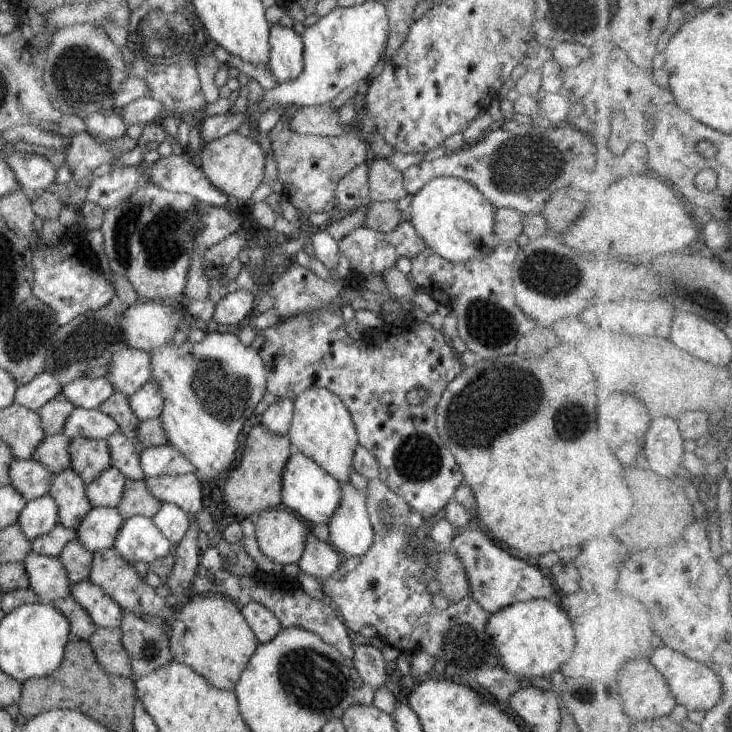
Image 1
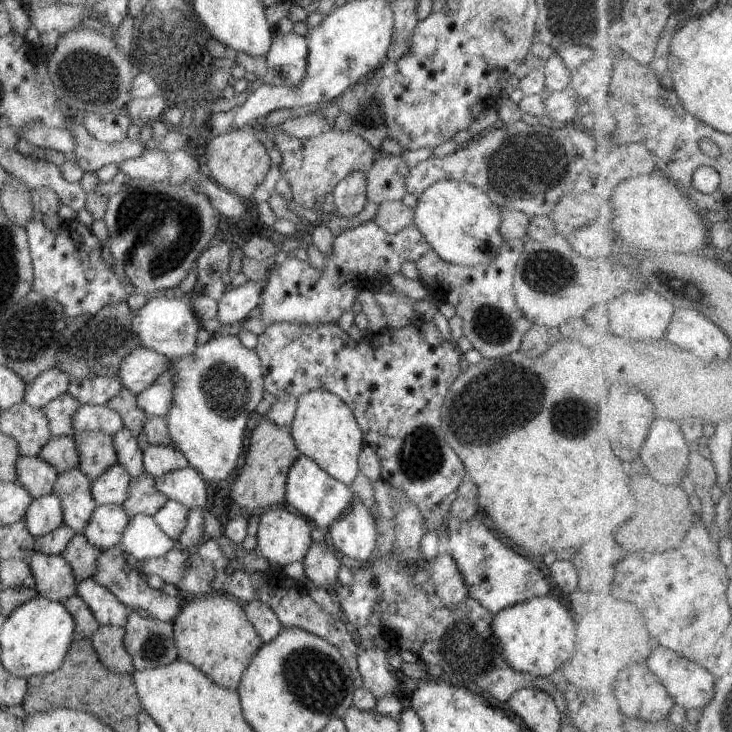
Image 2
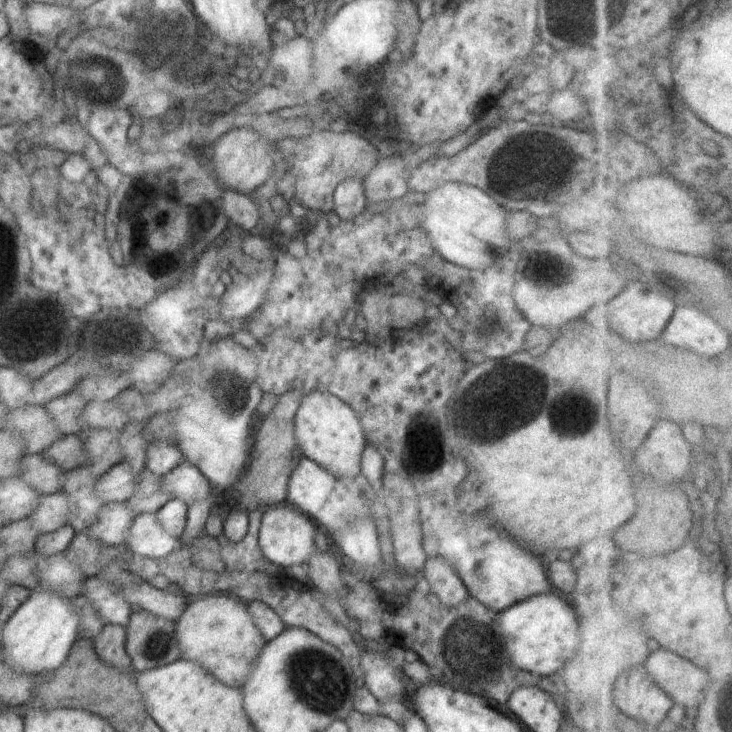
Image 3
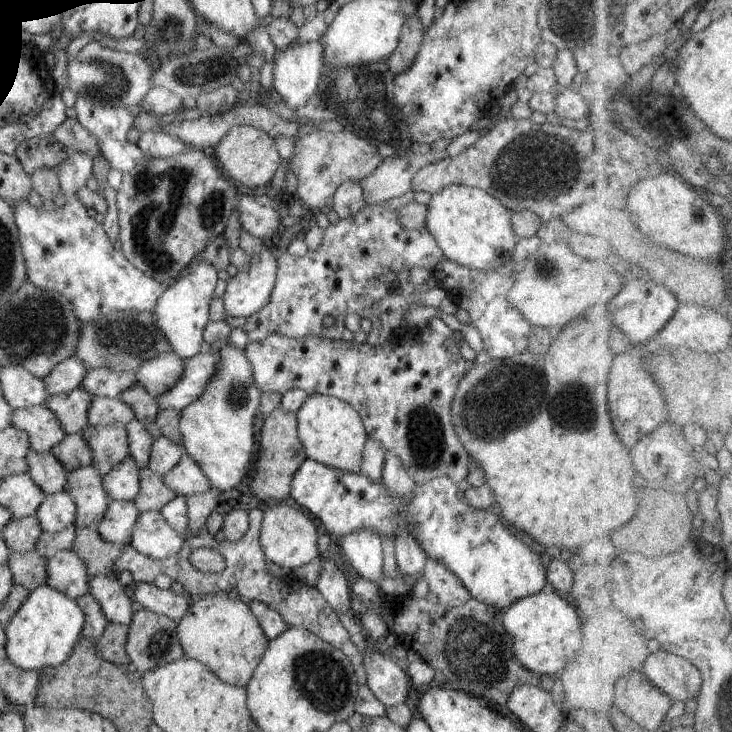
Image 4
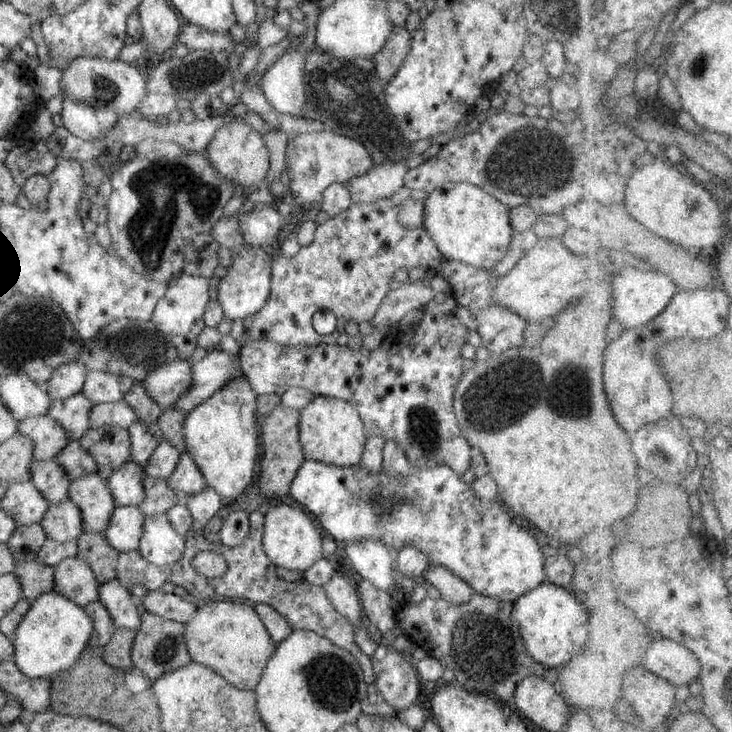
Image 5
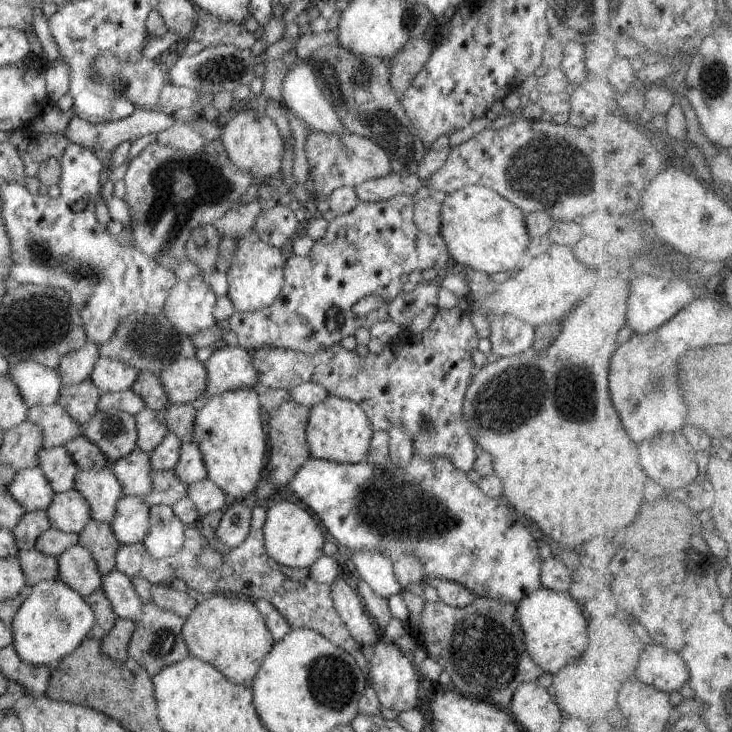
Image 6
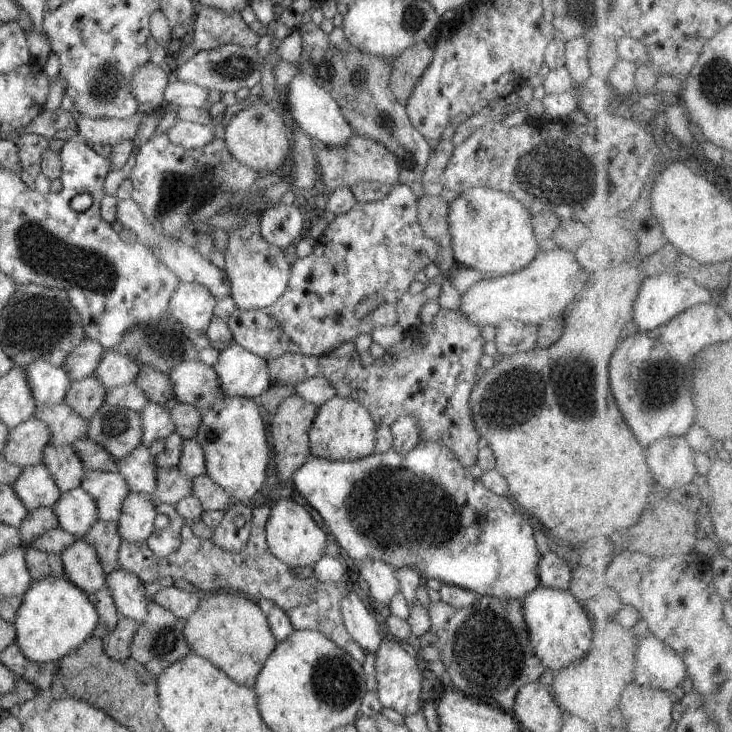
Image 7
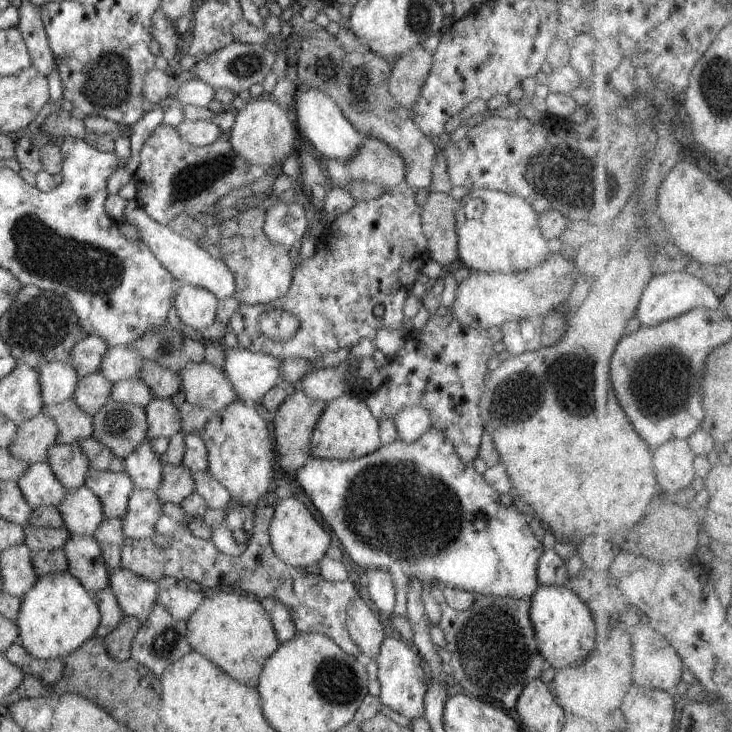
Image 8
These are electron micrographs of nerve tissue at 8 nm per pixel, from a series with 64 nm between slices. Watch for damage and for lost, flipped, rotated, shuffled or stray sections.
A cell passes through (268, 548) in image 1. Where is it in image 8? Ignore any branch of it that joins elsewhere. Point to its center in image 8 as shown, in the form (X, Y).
(298, 540)

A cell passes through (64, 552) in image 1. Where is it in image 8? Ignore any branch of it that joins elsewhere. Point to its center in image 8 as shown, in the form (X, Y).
(110, 535)

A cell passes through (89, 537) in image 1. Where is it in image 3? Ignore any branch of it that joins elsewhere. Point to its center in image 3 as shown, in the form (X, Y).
(113, 523)

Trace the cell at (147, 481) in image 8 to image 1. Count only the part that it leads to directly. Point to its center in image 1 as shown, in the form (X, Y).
(107, 491)

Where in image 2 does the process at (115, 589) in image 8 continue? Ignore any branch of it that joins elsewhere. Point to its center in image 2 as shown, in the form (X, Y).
(109, 611)

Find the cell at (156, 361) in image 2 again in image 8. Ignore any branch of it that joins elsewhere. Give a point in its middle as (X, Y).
(203, 385)

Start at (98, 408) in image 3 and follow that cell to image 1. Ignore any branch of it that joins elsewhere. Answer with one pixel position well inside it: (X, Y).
(80, 423)

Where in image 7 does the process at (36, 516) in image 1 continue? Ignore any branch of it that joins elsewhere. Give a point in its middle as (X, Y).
(75, 510)

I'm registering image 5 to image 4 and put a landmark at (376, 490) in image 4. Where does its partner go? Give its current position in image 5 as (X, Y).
(375, 489)

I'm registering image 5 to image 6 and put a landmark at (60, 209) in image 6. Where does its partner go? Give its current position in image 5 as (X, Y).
(50, 219)

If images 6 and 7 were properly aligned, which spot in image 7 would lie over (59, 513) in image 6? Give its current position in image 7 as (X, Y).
(59, 513)

